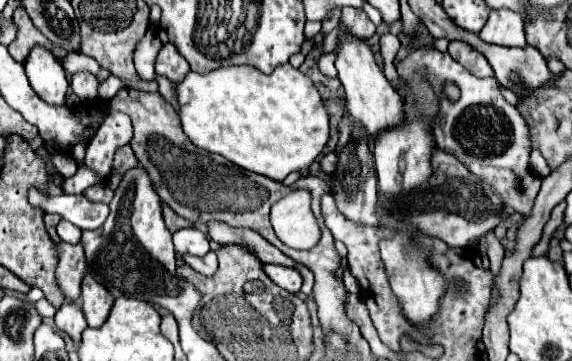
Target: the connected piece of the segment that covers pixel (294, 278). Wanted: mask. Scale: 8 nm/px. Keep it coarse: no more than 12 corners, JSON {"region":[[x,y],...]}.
{"region":[[264,264],[272,282],[288,292],[300,292],[302,276],[278,264]]}

